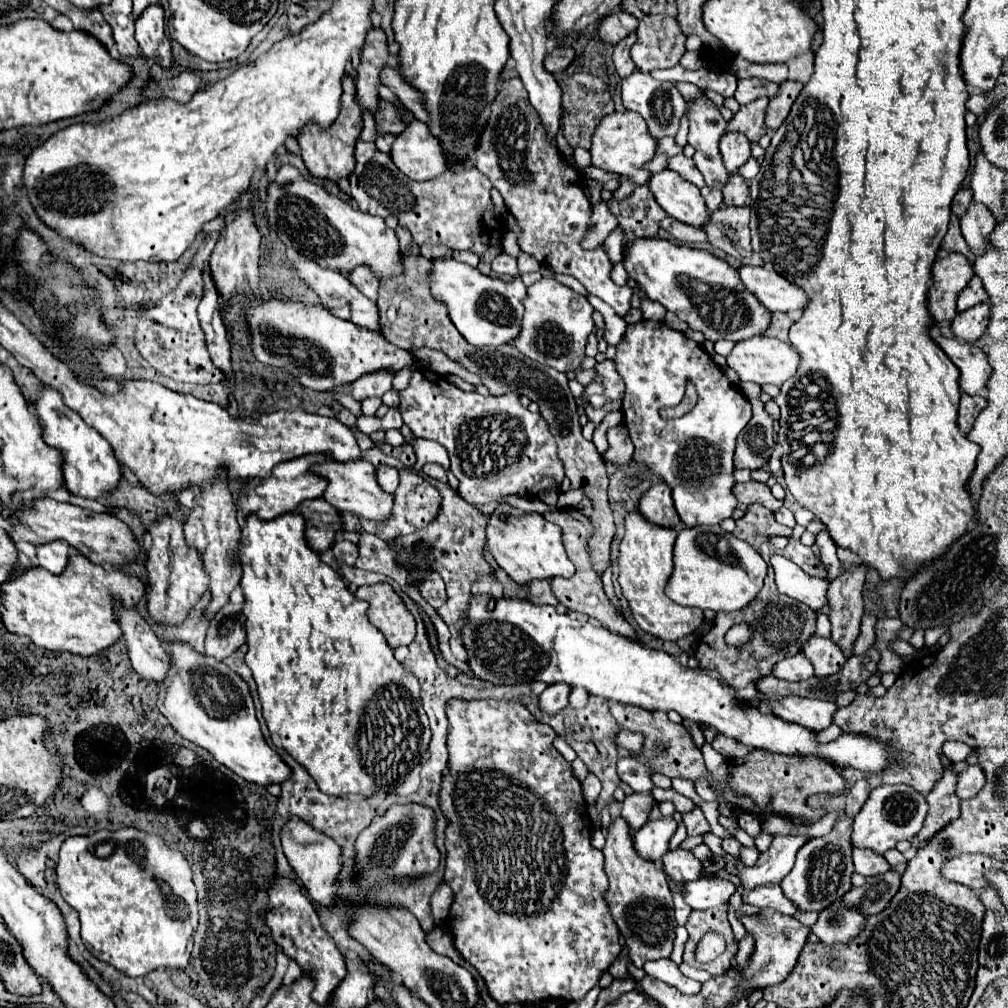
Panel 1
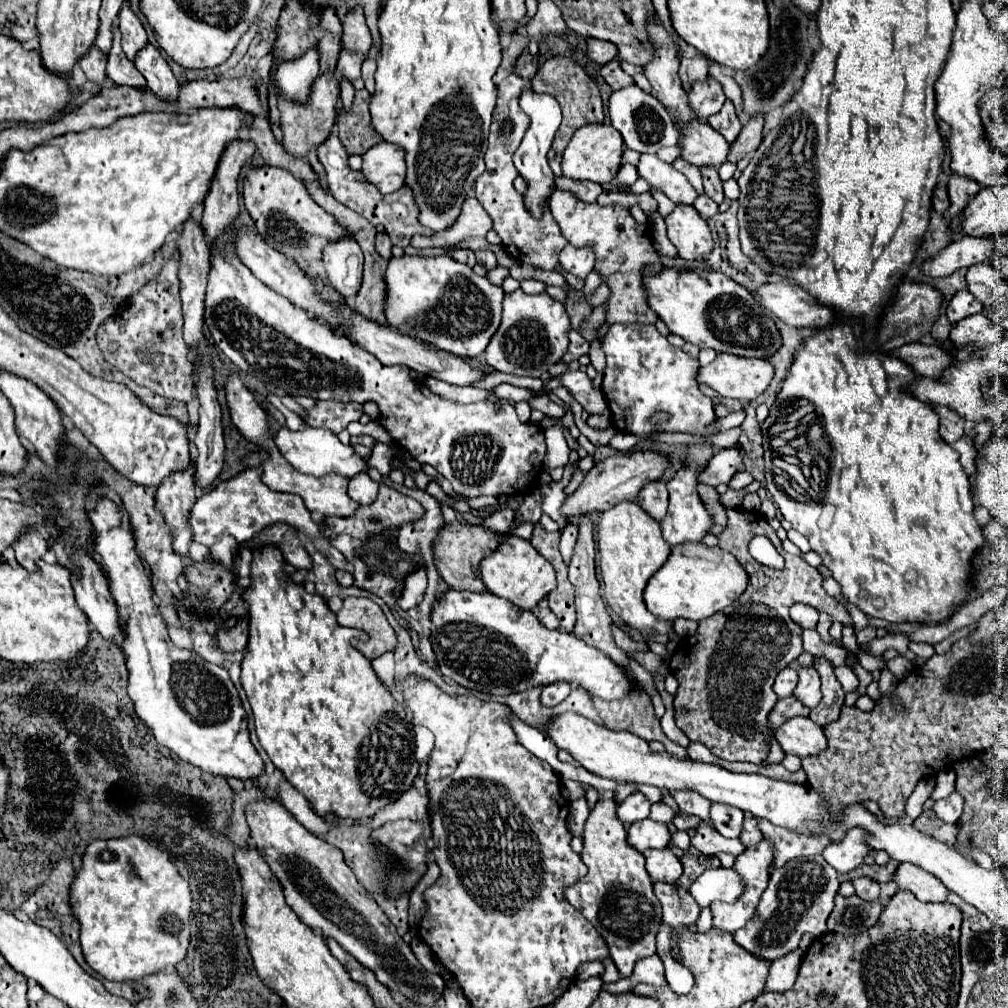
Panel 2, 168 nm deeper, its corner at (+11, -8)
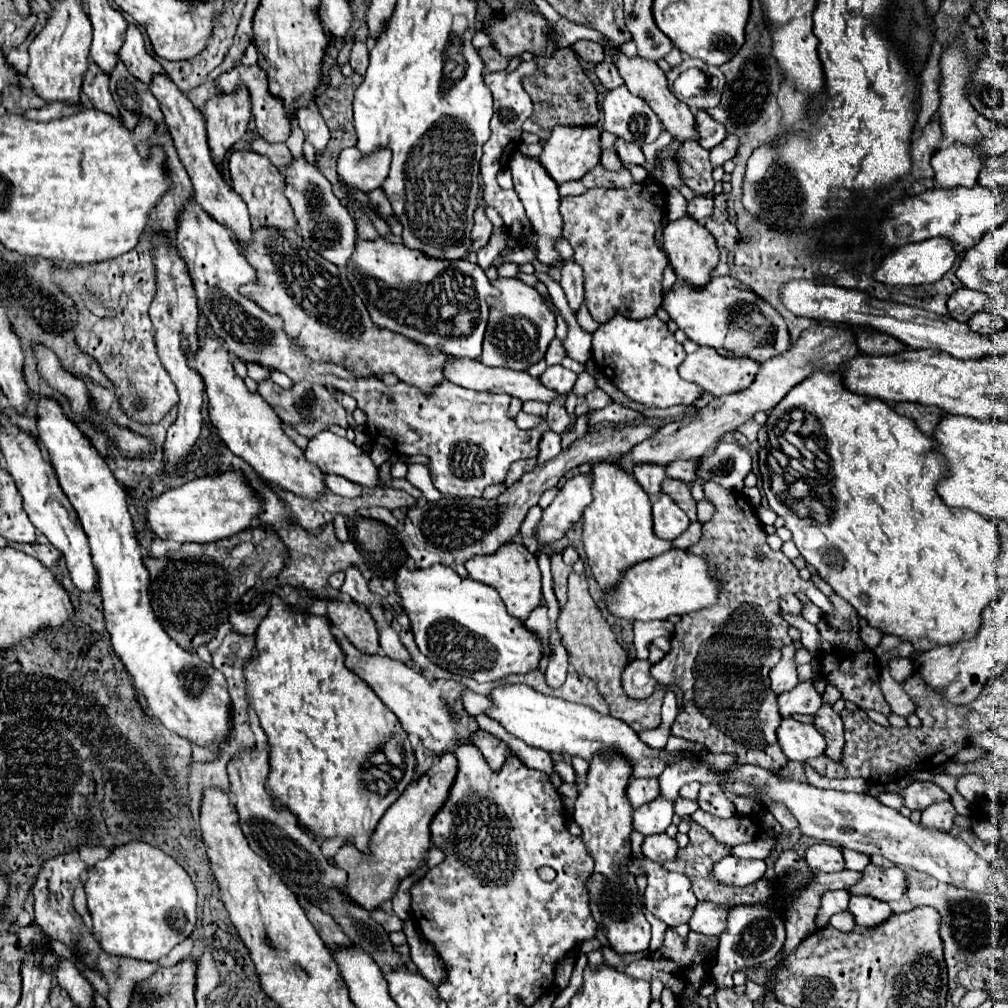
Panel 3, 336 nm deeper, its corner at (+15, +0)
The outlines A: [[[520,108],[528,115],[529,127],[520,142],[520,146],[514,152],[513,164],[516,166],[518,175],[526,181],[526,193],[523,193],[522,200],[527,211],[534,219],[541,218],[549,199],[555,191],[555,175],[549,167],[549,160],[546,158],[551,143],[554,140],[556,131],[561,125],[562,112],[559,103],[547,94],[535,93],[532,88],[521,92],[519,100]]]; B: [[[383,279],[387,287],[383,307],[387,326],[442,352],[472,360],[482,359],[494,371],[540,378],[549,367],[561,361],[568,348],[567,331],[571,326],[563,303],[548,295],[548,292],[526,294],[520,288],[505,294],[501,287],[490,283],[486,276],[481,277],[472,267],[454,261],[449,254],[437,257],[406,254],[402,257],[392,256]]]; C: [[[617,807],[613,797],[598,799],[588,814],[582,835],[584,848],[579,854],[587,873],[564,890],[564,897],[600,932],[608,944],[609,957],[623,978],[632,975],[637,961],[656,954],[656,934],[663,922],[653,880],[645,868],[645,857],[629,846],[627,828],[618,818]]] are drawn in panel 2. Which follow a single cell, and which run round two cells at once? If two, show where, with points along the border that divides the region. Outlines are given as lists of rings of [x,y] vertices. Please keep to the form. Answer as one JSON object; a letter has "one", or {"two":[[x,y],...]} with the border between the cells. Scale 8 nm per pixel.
{"A":"one","B":{"two":[[505,294],[502,299],[499,324],[485,346],[482,358]]},"C":"one"}

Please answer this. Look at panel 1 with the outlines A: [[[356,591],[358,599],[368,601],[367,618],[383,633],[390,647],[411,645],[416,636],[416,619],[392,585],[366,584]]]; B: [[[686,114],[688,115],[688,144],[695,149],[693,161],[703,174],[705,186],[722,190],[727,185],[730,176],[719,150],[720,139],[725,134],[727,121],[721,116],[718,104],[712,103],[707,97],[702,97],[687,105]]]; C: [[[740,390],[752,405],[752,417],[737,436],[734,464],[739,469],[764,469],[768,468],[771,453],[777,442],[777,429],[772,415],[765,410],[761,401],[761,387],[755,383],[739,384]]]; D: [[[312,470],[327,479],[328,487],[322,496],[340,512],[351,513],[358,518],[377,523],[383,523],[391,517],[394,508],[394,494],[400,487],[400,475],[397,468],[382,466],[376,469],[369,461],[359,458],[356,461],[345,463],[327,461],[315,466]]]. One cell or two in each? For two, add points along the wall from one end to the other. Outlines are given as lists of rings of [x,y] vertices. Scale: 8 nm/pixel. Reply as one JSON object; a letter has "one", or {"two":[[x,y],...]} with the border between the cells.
{"A":"one","B":"one","C":"one","D":{"two":[[376,469],[375,478],[381,489],[393,494]]}}

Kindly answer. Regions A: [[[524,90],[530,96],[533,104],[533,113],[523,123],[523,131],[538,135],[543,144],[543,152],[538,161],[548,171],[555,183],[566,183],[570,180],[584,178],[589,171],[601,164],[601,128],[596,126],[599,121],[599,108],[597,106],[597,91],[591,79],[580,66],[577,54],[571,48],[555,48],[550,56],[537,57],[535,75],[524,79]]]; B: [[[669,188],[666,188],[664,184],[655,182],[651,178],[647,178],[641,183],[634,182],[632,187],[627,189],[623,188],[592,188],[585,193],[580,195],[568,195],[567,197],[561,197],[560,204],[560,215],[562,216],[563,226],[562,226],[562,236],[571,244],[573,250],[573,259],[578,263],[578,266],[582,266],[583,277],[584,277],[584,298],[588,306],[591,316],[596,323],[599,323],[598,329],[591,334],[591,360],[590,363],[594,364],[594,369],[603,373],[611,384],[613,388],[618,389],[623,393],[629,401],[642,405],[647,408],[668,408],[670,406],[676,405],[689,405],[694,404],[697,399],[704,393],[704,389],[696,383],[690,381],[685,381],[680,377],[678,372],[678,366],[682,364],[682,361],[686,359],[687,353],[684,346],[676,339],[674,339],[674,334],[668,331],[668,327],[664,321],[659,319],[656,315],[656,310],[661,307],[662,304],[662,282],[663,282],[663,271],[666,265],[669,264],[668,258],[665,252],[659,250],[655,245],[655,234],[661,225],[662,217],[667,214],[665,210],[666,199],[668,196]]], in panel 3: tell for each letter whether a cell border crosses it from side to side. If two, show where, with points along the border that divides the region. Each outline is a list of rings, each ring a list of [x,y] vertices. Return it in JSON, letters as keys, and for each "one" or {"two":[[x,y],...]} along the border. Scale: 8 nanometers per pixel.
{"A":{"two":[[595,125],[558,125],[542,143]]},"B":{"two":[[655,315],[643,318],[630,318],[622,314],[615,314],[600,324]]}}

